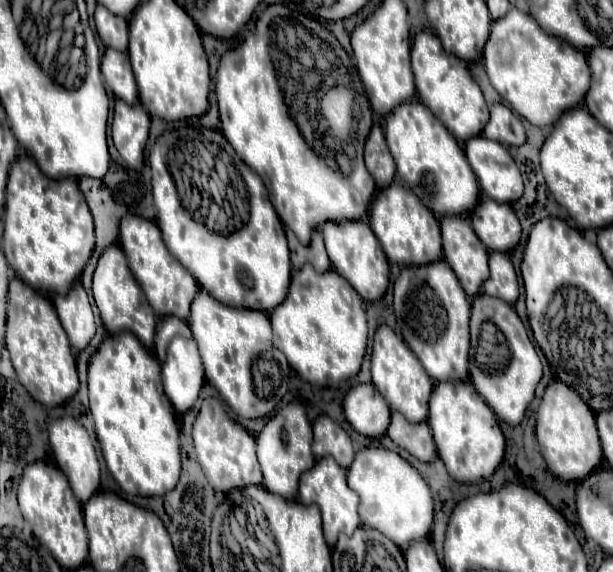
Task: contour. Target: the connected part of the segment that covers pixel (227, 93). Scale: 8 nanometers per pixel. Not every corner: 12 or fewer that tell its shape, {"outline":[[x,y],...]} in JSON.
{"outline":[[265,38],[223,54],[221,132],[303,246],[375,192],[303,140]]}

